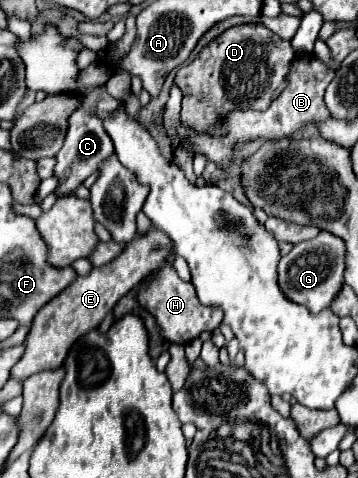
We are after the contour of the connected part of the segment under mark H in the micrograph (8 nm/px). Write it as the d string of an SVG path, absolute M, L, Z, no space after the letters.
M162 266L158 276L150 284L144 284L140 288L138 300L158 320L162 336L174 344L188 344L190 340L198 338L204 330L214 330L222 322L220 308L202 306L200 300L196 300L196 290L192 288L192 282L182 282L172 266Z

